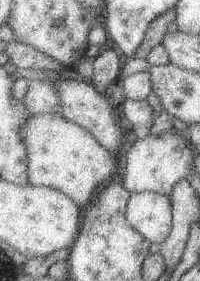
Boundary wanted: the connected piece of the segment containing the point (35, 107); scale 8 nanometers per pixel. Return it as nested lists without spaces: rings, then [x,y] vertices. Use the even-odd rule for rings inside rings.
[[[29,81],[22,104],[30,115],[59,115],[61,99],[54,83]]]

